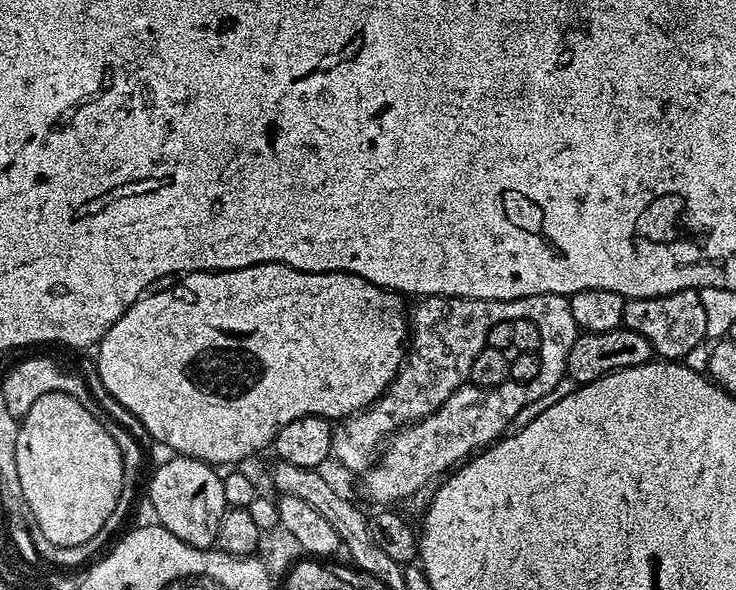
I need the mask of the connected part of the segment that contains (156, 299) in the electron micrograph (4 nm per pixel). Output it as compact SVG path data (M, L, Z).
M255 264L254 266L246 266L245 268L230 268L227 272L189 272L181 275L173 288L164 288L161 292L157 290L149 291L134 302L134 306L130 306L130 310L126 310L126 314L122 314L122 318L118 318L118 322L114 322L114 326L110 326L107 334L100 339L96 352L96 372L100 375L100 384L129 412L132 416L140 419L140 424L157 440L160 444L165 444L168 448L173 448L173 453L182 456L193 456L196 460L204 460L209 466L220 466L216 464L232 464L228 466L236 466L239 460L244 460L247 456L252 456L255 452L260 452L264 447L271 445L276 439L278 430L282 430L282 426L287 426L289 422L294 422L294 418L302 418L303 416L321 416L323 420L331 420L339 422L346 416L355 416L357 412L363 412L365 408L370 407L376 399L382 395L390 386L390 382L398 374L401 364L404 362L406 355L406 345L410 340L410 316L404 312L405 297L399 292L391 292L388 288L379 288L374 286L374 282L366 282L366 278L358 278L354 274L346 274L345 272L303 272L297 268L291 268L285 264Z

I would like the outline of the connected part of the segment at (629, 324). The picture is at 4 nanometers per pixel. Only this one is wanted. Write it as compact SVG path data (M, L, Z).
M694 288L678 290L665 296L647 296L637 300L628 298L624 302L623 327L642 334L650 342L653 353L669 362L680 362L700 343L706 340L706 310L702 306L699 291Z

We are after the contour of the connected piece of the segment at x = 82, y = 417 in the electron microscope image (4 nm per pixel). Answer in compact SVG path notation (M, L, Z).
M61 392L42 394L42 398L30 406L19 423L16 448L19 455L18 477L35 524L42 526L42 534L46 534L54 546L78 546L82 542L90 542L90 538L94 538L94 534L106 526L106 518L114 514L114 506L118 506L122 490L124 467L114 438L106 434L102 422L98 422L98 418L94 418L94 414L90 414L82 402Z

